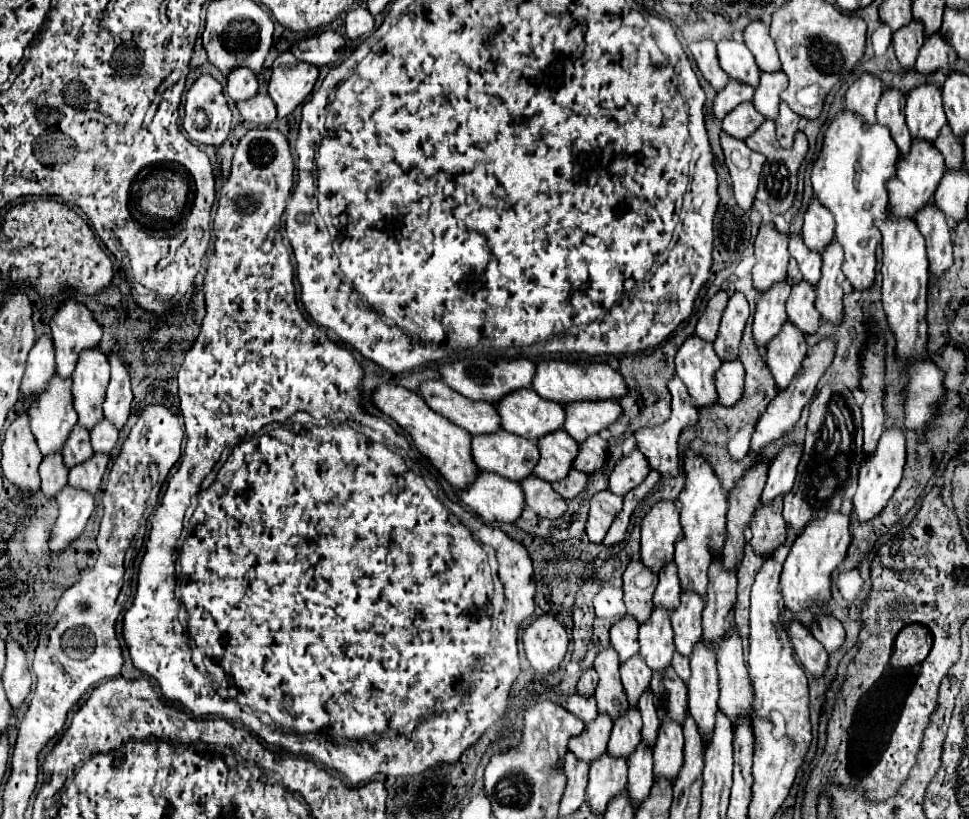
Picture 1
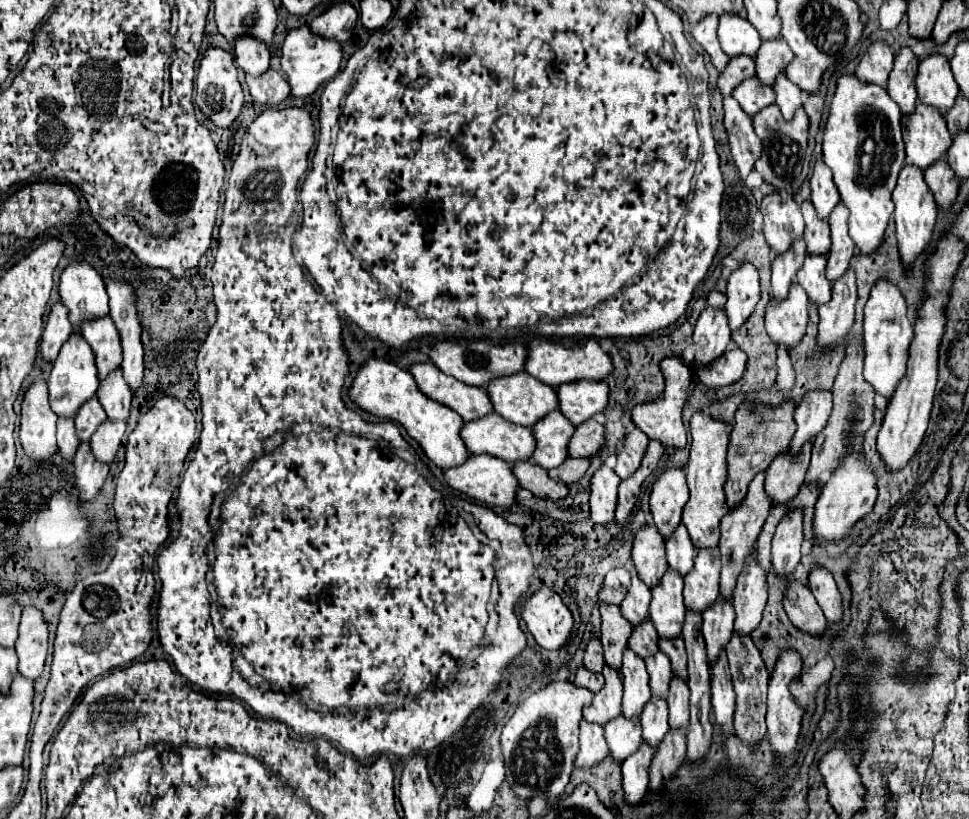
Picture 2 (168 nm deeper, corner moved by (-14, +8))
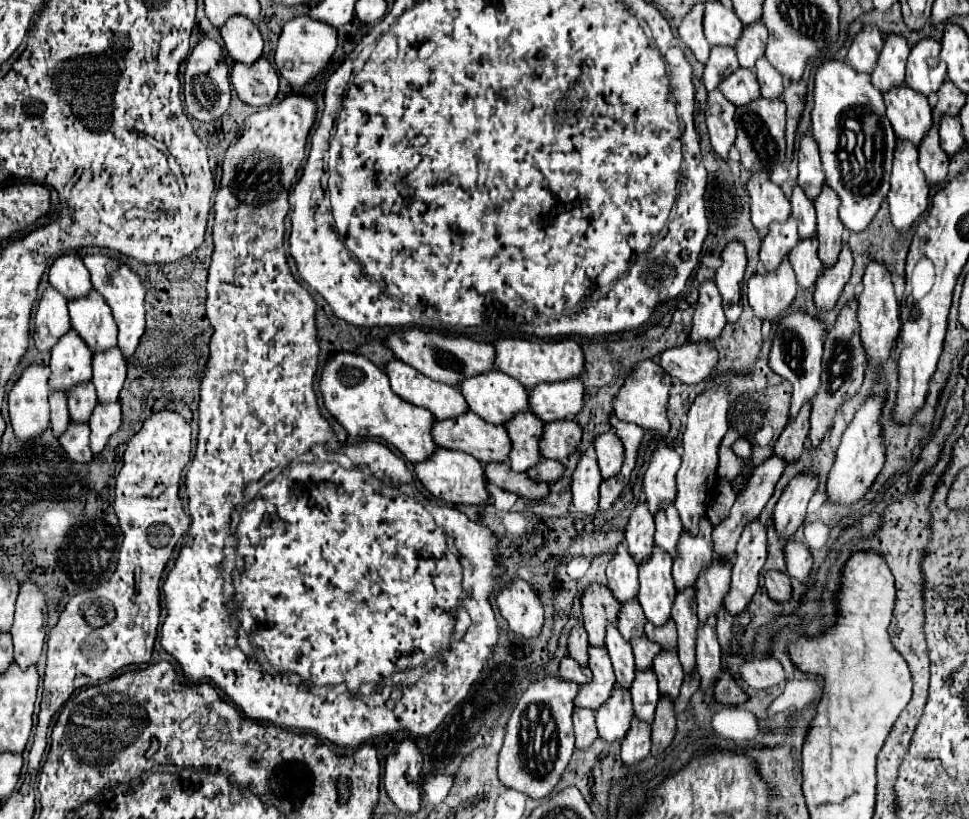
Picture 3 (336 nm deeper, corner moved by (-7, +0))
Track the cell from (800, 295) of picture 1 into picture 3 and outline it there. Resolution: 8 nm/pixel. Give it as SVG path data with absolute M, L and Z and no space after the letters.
M817 238L799 240L799 244L789 254L789 262L795 270L799 288L813 290L819 274L823 272L823 264L817 258Z

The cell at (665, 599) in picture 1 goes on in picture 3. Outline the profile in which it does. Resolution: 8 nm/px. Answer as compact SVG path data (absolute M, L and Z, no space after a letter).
M669 506L667 510L657 512L655 518L655 546L661 546L665 552L669 552L673 558L677 556L677 542L681 538L683 526L681 526L681 518L675 510L675 506Z

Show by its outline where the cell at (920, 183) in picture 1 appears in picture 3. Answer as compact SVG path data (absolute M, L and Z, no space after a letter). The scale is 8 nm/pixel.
M901 86L883 94L887 106L887 118L893 124L899 140L921 144L925 134L931 130L931 106L923 94Z

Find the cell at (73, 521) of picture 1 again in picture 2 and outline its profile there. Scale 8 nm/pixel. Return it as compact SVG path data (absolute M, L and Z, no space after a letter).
M80 440L74 456L74 466L76 466L76 486L80 490L80 498L92 500L108 476L108 464L94 458L90 442Z

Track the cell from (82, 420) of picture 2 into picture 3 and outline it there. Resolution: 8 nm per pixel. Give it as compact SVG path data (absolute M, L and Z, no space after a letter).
M83 384L83 386L75 386L73 390L69 390L67 394L69 398L69 414L71 414L71 422L89 422L95 406L97 406L97 396L95 396L95 386Z

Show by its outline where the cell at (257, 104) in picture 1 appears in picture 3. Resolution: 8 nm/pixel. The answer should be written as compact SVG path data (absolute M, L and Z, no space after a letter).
M263 56L253 66L235 64L231 82L239 98L253 108L269 106L279 92L279 76Z

